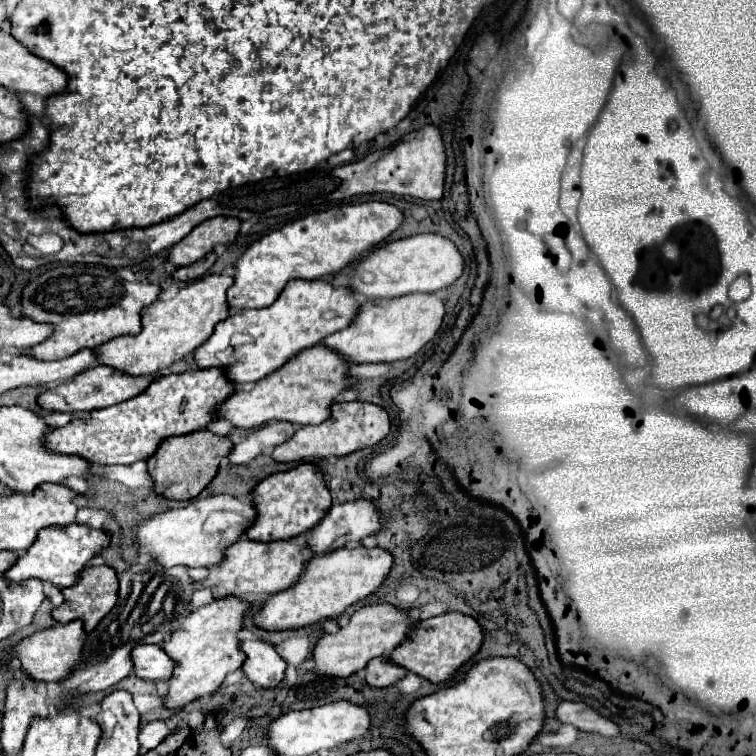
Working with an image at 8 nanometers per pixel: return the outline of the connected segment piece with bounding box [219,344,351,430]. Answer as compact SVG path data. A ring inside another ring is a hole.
M317 344L299 352L281 370L269 374L267 378L236 385L235 394L219 408L219 416L245 430L271 420L287 420L301 426L321 424L331 418L331 404L335 398L351 388L349 368L351 364L345 364L337 352L331 348L321 348L321 344Z

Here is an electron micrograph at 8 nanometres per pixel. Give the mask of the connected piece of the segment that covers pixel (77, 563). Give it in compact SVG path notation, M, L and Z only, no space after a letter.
M69 524L69 526L53 526L53 528L43 528L39 532L37 542L15 562L15 566L5 574L7 580L11 582L21 582L27 578L39 578L39 580L49 580L51 584L59 588L73 586L83 568L91 558L95 558L101 550L109 548L111 536L105 530L95 530L91 526L83 524Z

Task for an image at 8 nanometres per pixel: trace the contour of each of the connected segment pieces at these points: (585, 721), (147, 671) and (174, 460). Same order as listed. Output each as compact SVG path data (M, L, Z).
M561 702L557 708L557 718L563 724L573 724L579 730L599 732L603 736L619 736L621 728L611 718L599 714L585 702Z
M139 644L133 650L135 674L145 680L169 680L173 676L173 658L161 646L155 644Z
M197 430L165 440L157 452L147 460L149 474L155 480L155 490L165 498L191 500L217 476L223 458L229 456L233 442L227 436L217 436L211 430Z

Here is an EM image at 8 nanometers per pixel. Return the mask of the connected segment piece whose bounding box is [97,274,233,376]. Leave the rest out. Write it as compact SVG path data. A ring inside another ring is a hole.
M207 274L183 286L175 298L157 300L153 306L141 312L141 334L119 336L105 342L97 352L97 360L133 376L147 376L169 368L173 362L189 356L191 350L197 350L215 332L215 326L229 318L231 310L227 304L227 288L231 284L233 276Z

